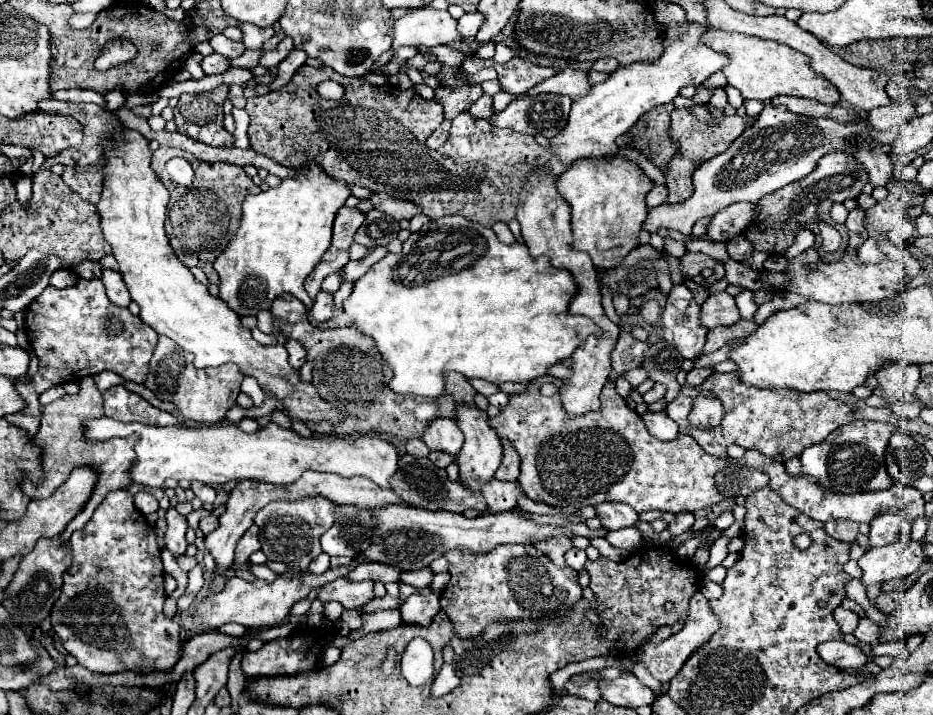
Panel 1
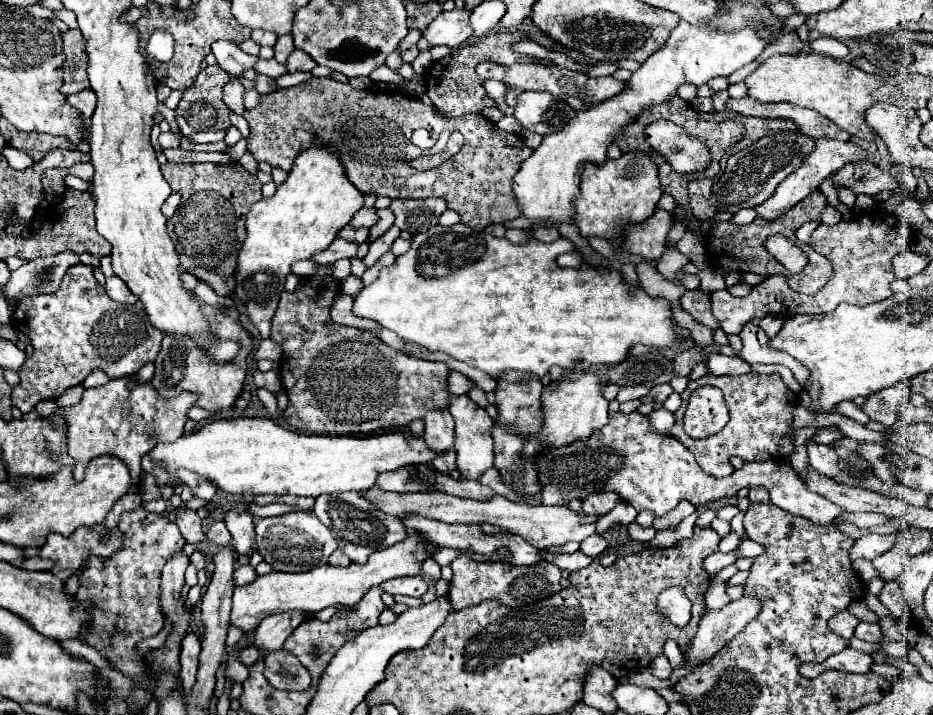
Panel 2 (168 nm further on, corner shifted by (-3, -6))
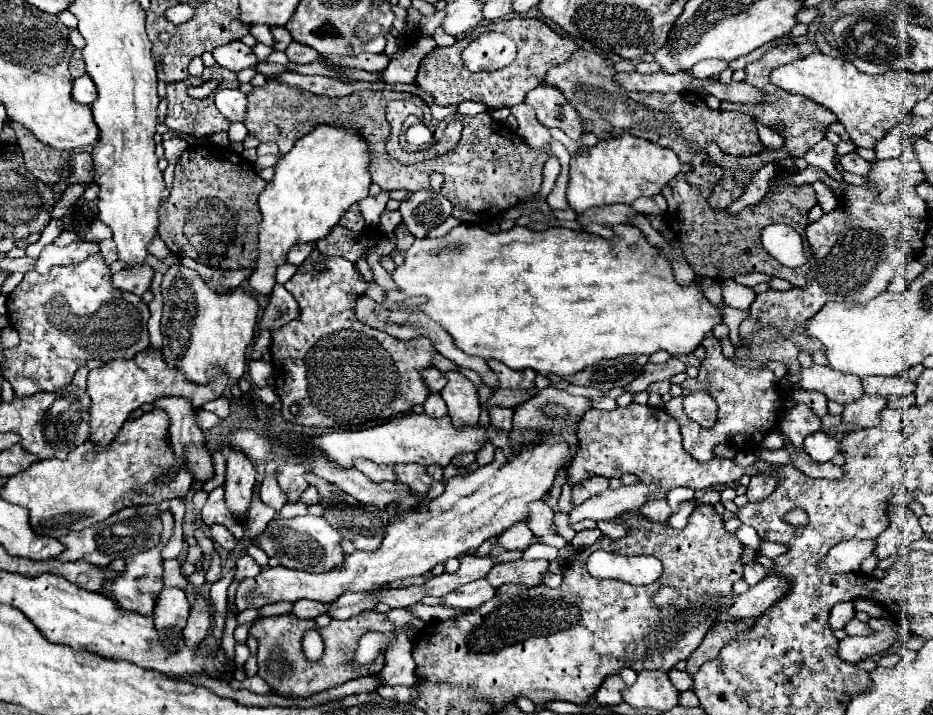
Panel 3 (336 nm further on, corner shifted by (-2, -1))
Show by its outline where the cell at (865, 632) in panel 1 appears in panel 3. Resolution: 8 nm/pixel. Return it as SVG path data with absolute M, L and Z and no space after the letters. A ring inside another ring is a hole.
M853 618L853 620L849 620L849 622L845 624L845 632L847 632L849 636L869 636L871 628L869 628L867 622L861 622L861 620Z

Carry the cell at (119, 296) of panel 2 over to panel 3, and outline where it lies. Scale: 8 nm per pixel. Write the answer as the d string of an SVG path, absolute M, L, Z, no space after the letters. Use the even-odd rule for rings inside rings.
M137 264L133 268L121 270L117 274L113 274L113 286L133 292L133 294L143 294L149 290L153 280L153 268L149 264Z

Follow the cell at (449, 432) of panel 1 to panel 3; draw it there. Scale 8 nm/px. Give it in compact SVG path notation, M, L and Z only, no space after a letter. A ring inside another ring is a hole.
M429 392L423 408L425 408L425 414L429 414L433 418L441 418L441 416L447 414L447 406L445 406L445 402L443 402L439 392Z

